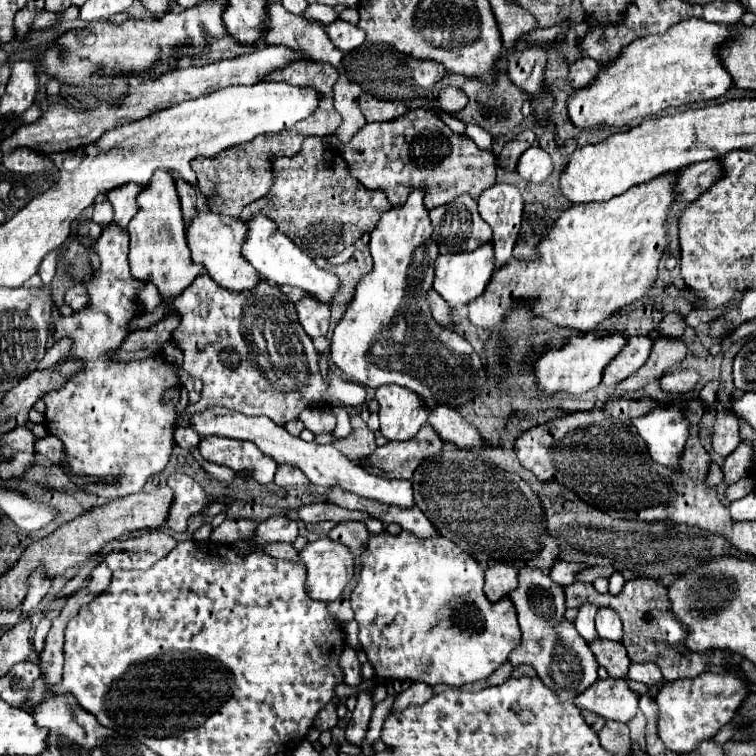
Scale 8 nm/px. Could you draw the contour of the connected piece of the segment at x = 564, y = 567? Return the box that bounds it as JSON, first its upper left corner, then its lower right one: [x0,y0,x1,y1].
[550,561,586,585]

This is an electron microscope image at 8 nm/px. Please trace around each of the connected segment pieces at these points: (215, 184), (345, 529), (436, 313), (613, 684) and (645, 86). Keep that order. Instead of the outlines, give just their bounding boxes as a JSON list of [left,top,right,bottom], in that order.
[[190,155,272,217],[328,521,368,567],[427,289,450,323],[574,679,638,723],[568,17,734,129]]

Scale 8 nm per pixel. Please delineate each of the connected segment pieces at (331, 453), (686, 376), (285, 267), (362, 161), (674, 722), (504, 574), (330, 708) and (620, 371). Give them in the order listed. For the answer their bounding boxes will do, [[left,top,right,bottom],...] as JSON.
[[192,407,414,507],[660,369,700,395],[242,213,340,303],[338,109,496,207],[656,669,748,755],[484,565,518,603],[314,703,339,731],[602,337,652,387]]

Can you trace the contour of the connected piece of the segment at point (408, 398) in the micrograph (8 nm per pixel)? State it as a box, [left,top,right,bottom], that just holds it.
[376,385,428,441]

